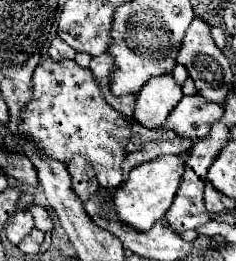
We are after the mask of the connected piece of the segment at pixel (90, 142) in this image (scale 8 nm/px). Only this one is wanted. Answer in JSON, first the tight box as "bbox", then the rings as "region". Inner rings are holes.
{"bbox":[18,60,132,190],"region":[[[44,60],[34,70],[32,98],[20,114],[18,128],[34,138],[34,142],[54,160],[64,164],[74,156],[90,160],[98,184],[106,190],[116,190],[122,182],[122,162],[126,158],[126,144],[132,136],[132,116],[114,110],[102,96],[102,88],[90,68],[78,66],[74,60]]]}

